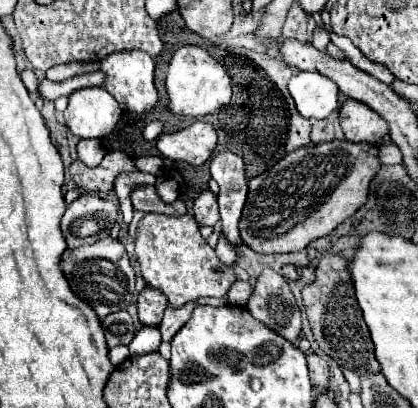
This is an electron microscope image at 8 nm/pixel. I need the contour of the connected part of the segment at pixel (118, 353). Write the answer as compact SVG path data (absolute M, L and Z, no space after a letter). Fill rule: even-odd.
M115 346L115 348L109 350L109 362L111 362L113 366L119 366L127 356L129 356L127 346Z

